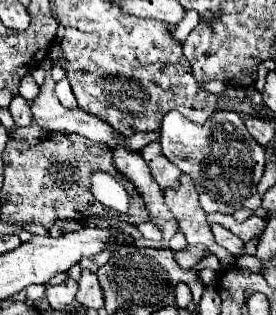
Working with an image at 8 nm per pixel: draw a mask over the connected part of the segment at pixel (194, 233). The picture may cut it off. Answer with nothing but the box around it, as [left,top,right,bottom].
[165,174,235,266]

